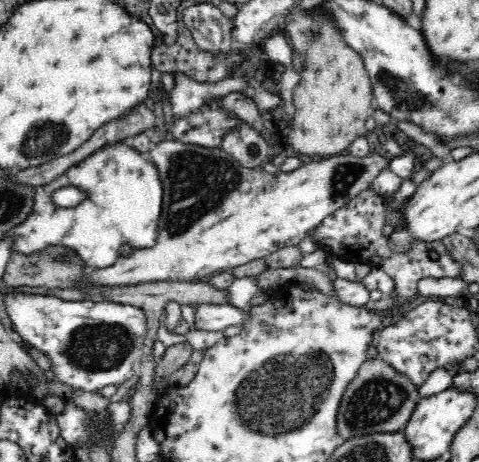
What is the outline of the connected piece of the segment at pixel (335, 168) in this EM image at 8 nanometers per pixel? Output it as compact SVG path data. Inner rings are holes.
M177 140L162 141L154 145L154 149L150 149L147 153L148 161L152 162L157 169L158 178L162 183L162 203L161 212L158 218L159 236L157 242L153 247L136 249L134 254L130 258L120 256L119 259L106 269L91 269L86 273L84 277L84 284L100 284L104 286L111 285L134 285L141 284L142 282L151 281L166 281L172 280L176 282L184 281L196 281L200 277L206 275L212 275L222 272L224 269L234 269L234 267L240 267L240 265L246 265L252 263L258 259L265 259L268 254L276 252L280 248L290 248L298 246L299 243L304 239L306 233L313 227L321 224L329 215L332 215L334 211L346 205L351 199L360 195L362 191L373 187L373 181L384 171L389 169L390 161L392 157L389 153L383 152L379 149L378 145L375 144L372 151L364 157L357 157L349 152L334 155L332 157L324 158L302 158L301 163L295 169L288 172L280 172L269 167L256 167L254 169L247 168L244 164L240 163L238 159L231 157L226 151L223 151L219 147L202 147L194 144L184 144Z

